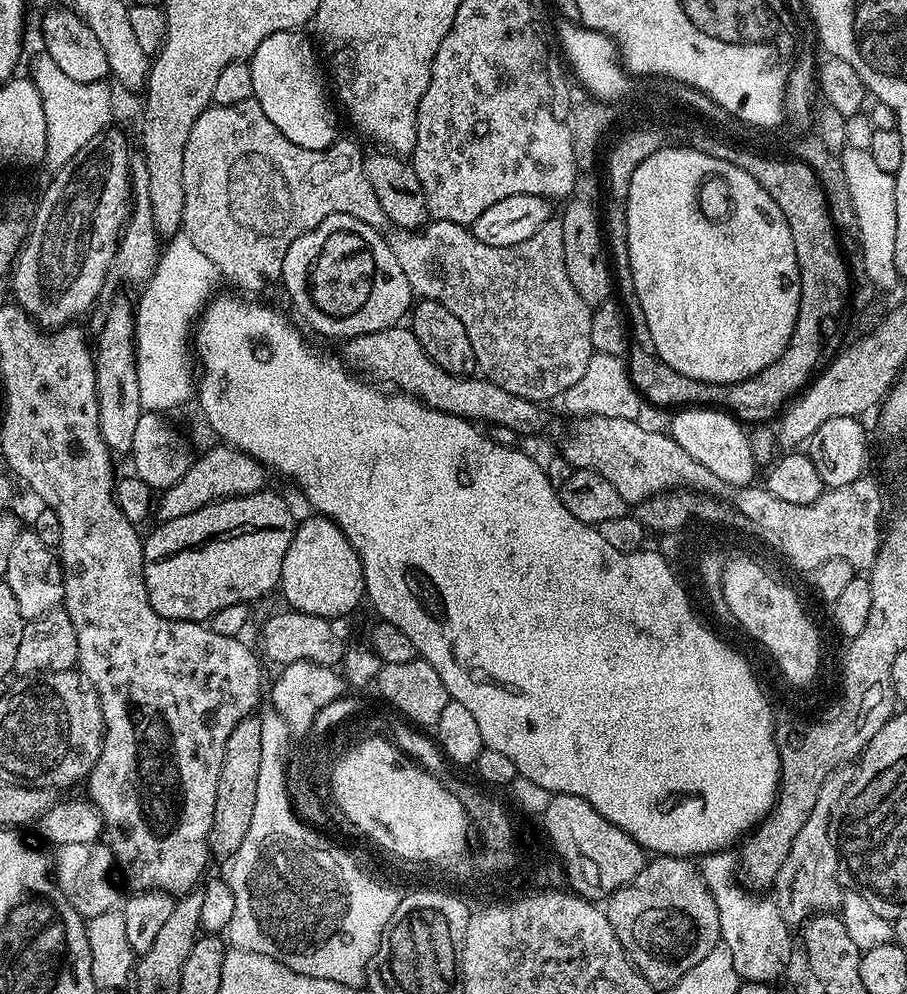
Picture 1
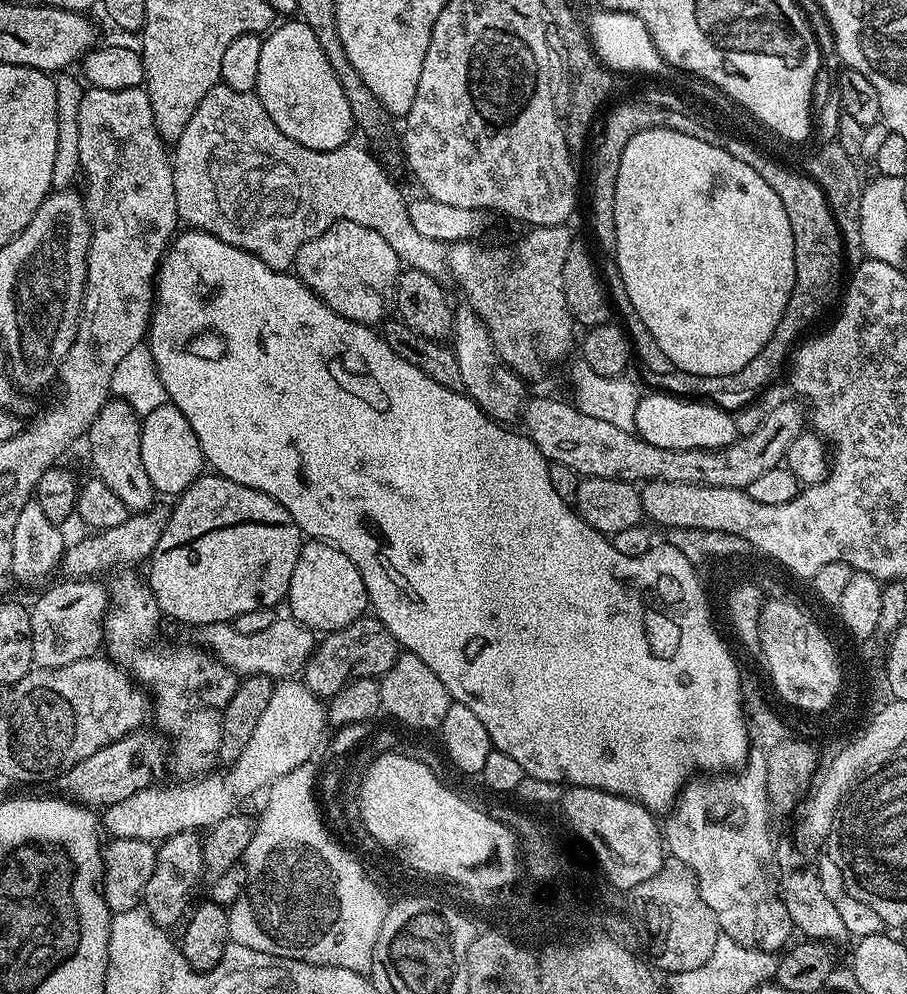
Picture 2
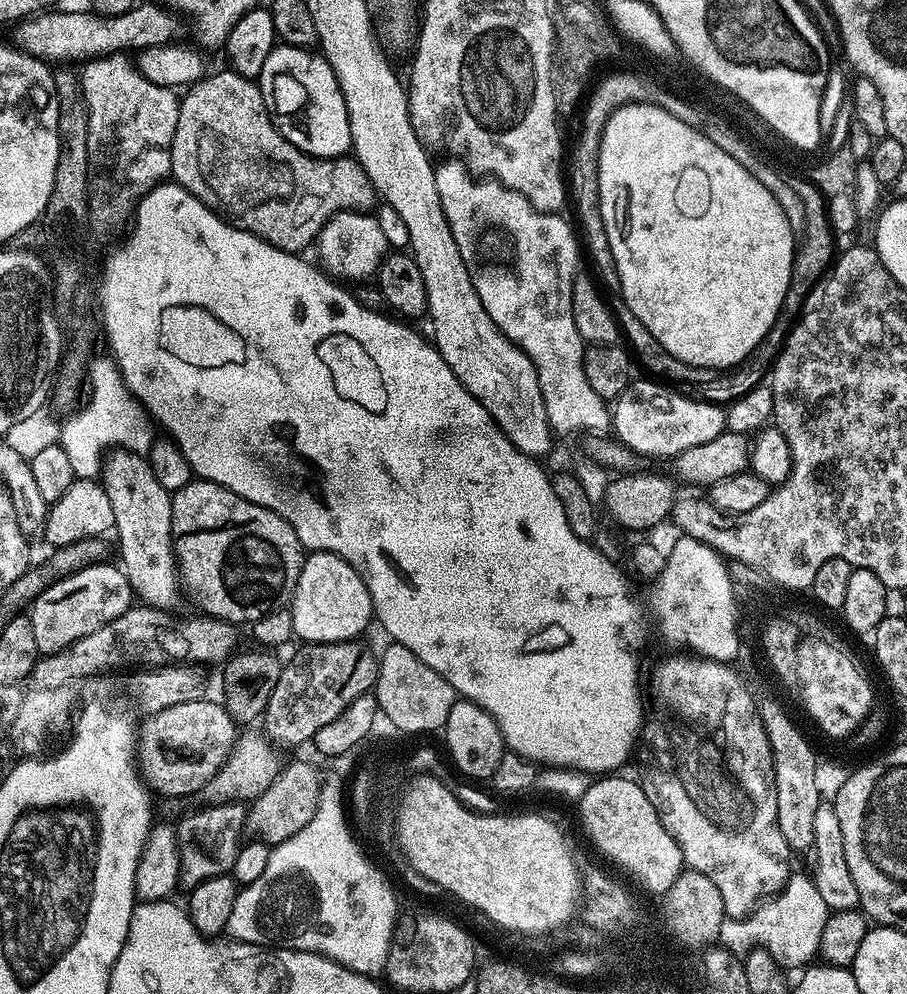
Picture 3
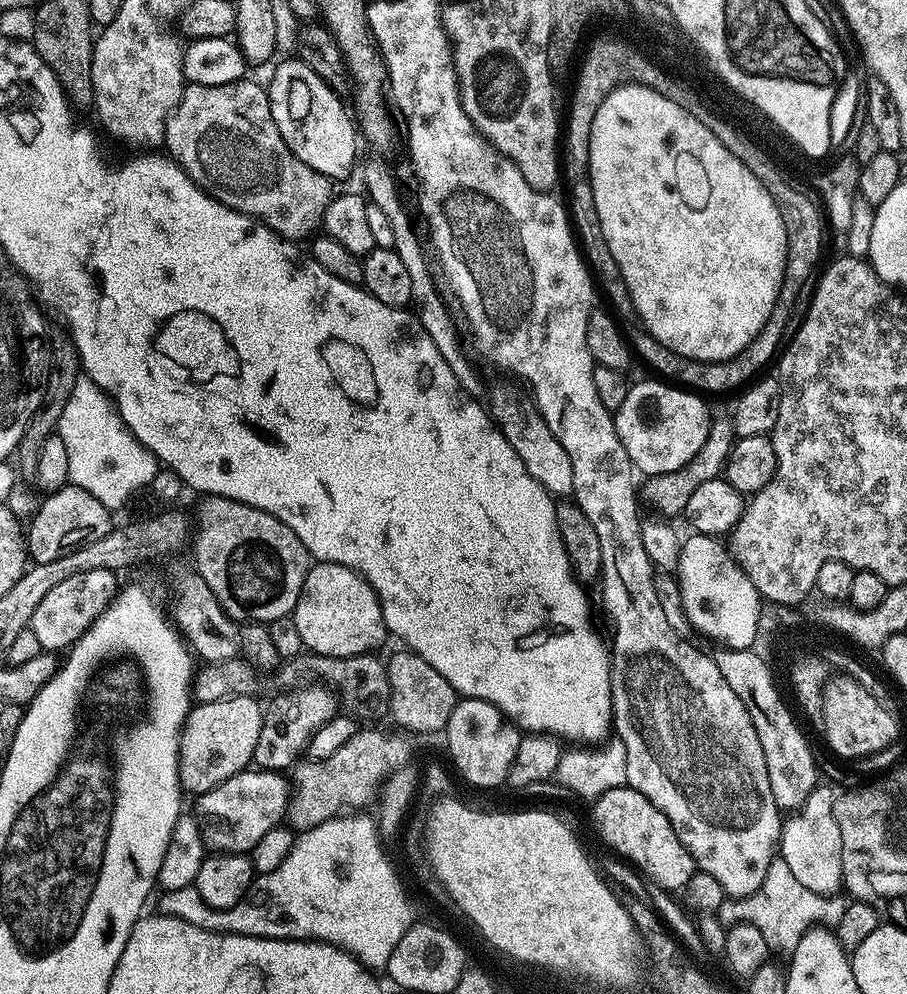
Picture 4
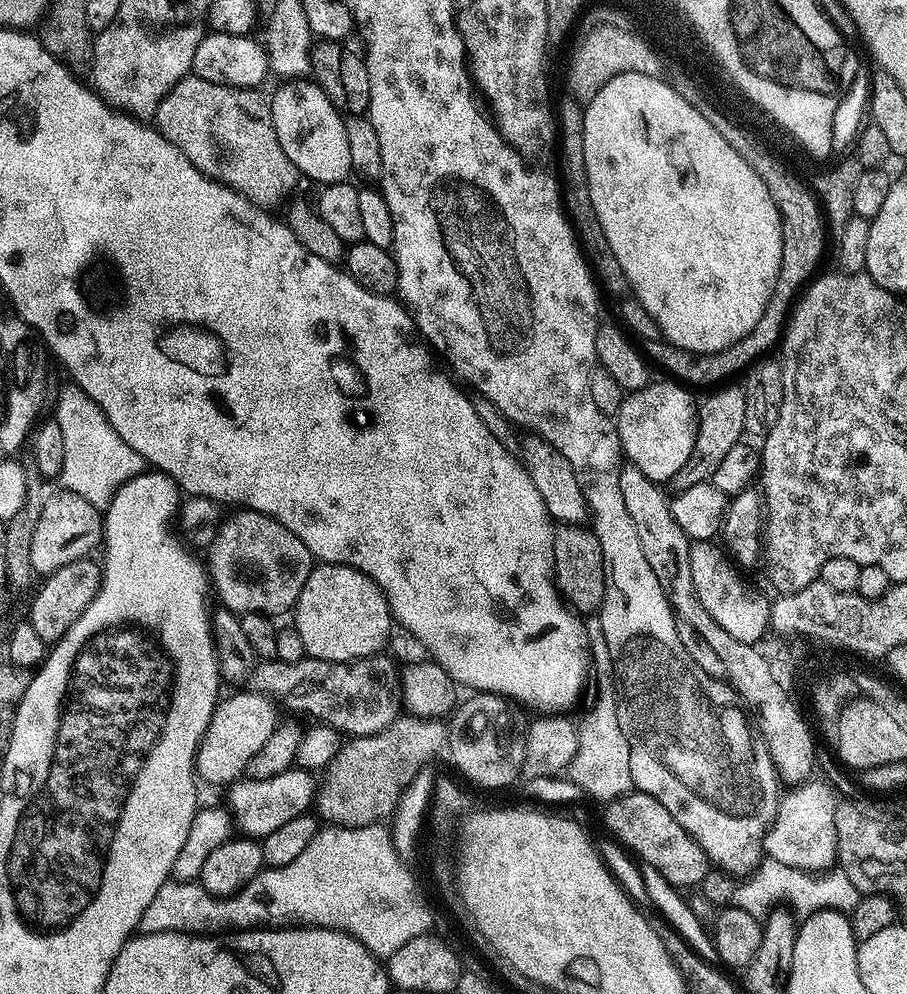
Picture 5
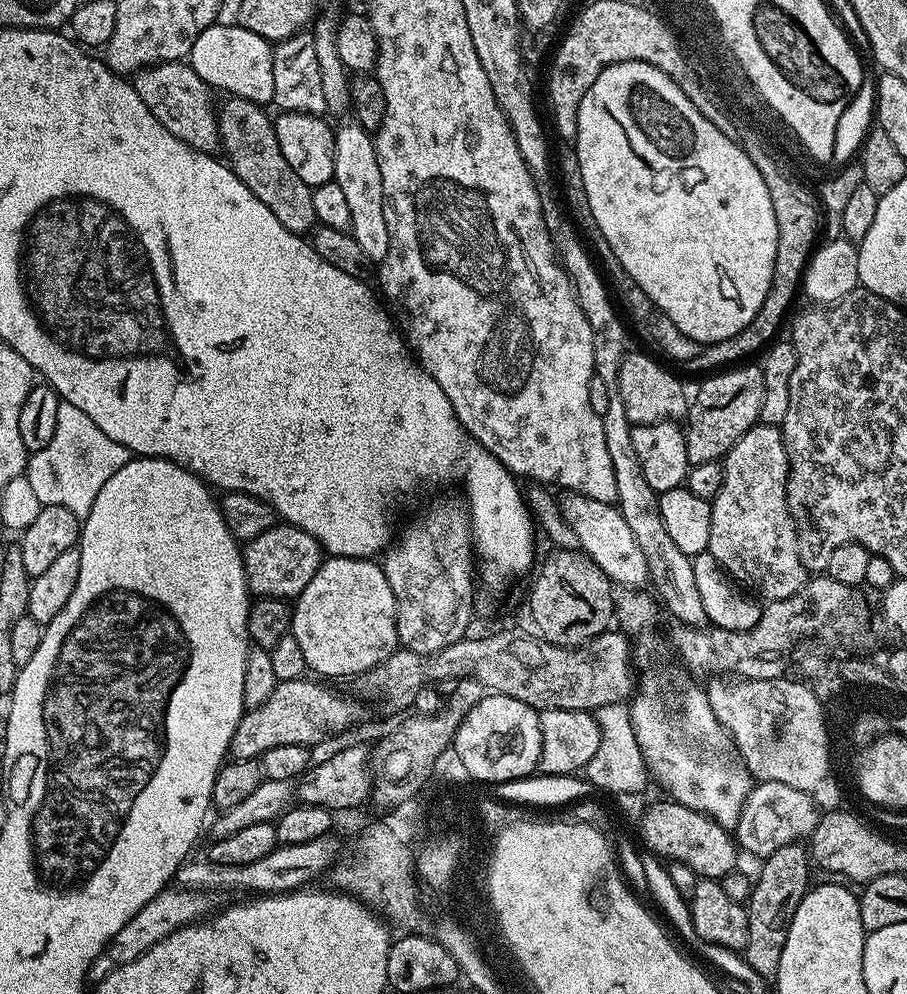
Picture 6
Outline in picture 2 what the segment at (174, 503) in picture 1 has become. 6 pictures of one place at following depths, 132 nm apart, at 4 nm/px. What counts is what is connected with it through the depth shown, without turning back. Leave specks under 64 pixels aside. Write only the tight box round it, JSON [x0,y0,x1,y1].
[62,502,169,580]

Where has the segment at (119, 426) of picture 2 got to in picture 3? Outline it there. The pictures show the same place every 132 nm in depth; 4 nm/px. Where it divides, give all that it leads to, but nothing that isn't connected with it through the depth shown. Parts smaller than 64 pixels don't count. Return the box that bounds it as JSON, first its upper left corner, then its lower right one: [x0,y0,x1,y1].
[102,448,178,609]

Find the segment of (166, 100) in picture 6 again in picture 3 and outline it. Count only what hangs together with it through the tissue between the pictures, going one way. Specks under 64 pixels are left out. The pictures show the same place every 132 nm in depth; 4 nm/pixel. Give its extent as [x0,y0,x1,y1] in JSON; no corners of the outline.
[171,70,378,253]

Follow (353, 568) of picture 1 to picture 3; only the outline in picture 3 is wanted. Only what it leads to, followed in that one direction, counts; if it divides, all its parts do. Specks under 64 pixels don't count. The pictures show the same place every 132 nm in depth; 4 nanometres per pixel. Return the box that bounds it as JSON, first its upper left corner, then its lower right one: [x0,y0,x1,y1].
[290,551,374,644]

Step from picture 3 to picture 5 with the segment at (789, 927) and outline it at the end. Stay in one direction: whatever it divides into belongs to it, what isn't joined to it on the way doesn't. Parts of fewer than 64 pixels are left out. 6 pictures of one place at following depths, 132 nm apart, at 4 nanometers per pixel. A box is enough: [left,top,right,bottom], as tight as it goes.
[732,858,861,918]

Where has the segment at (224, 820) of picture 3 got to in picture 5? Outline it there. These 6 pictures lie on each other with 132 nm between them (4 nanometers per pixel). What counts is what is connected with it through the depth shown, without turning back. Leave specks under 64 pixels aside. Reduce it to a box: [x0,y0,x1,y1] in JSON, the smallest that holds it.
[227,767,318,838]

